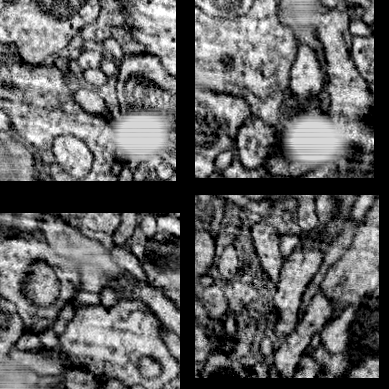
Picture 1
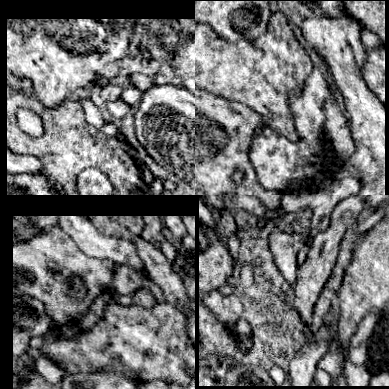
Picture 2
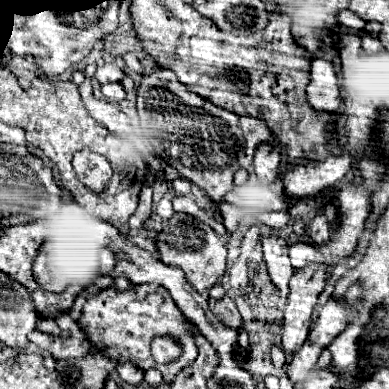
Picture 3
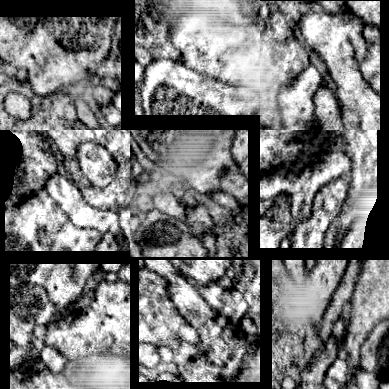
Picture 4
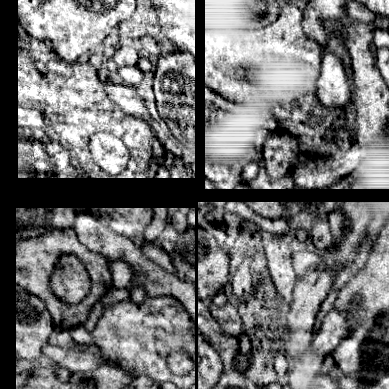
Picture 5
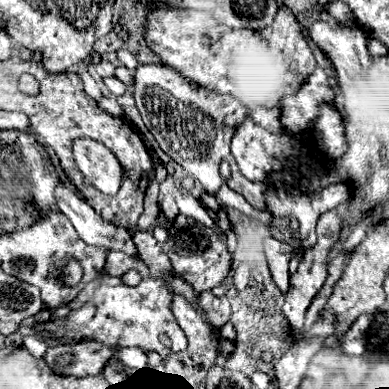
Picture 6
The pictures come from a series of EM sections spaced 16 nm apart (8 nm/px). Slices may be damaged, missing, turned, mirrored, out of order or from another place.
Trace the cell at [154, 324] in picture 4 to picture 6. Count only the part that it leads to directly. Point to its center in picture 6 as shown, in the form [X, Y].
[124, 315]

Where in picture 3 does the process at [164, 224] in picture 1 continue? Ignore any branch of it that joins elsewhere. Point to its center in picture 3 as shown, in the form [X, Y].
[183, 205]

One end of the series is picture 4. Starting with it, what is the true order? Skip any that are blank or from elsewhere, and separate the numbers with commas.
4, 2, 6, 1, 5, 3

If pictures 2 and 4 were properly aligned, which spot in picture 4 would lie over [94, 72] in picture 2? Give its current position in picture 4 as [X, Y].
[85, 70]

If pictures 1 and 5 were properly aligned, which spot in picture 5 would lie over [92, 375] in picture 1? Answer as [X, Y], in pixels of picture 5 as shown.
[122, 370]

